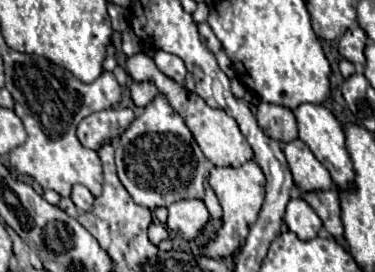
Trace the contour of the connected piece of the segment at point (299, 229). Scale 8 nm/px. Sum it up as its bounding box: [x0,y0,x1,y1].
[284,196,322,240]

